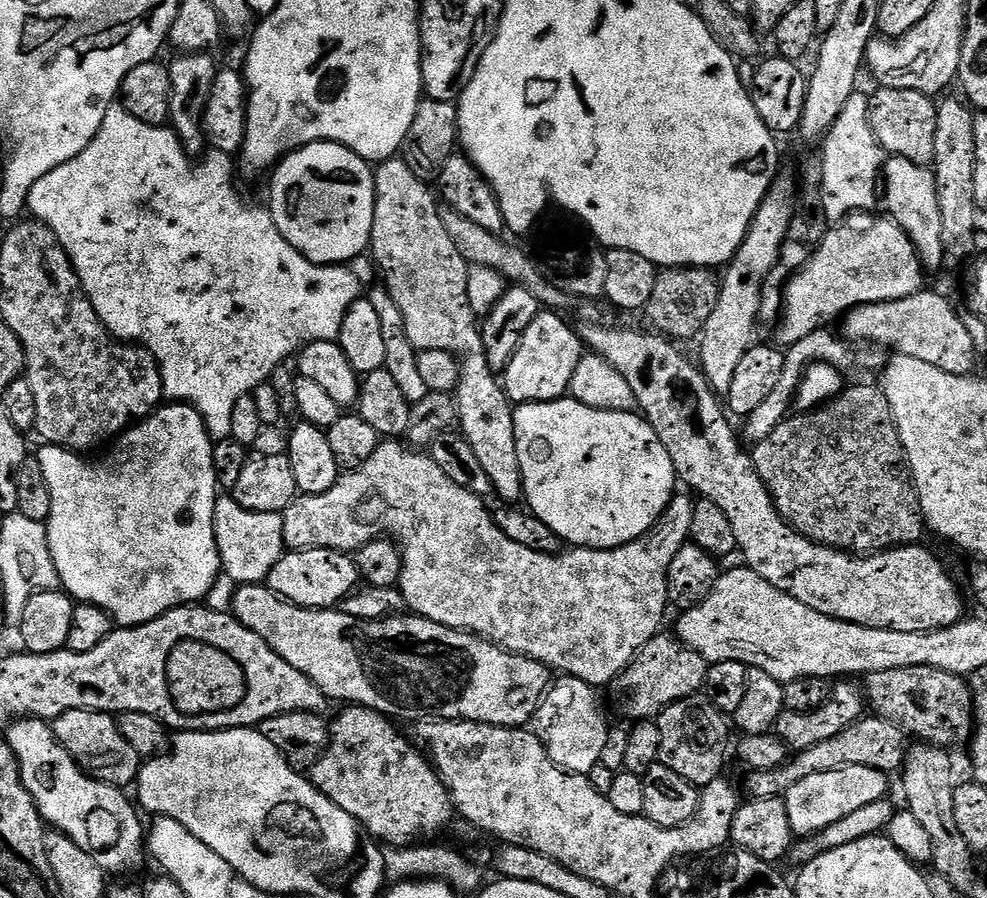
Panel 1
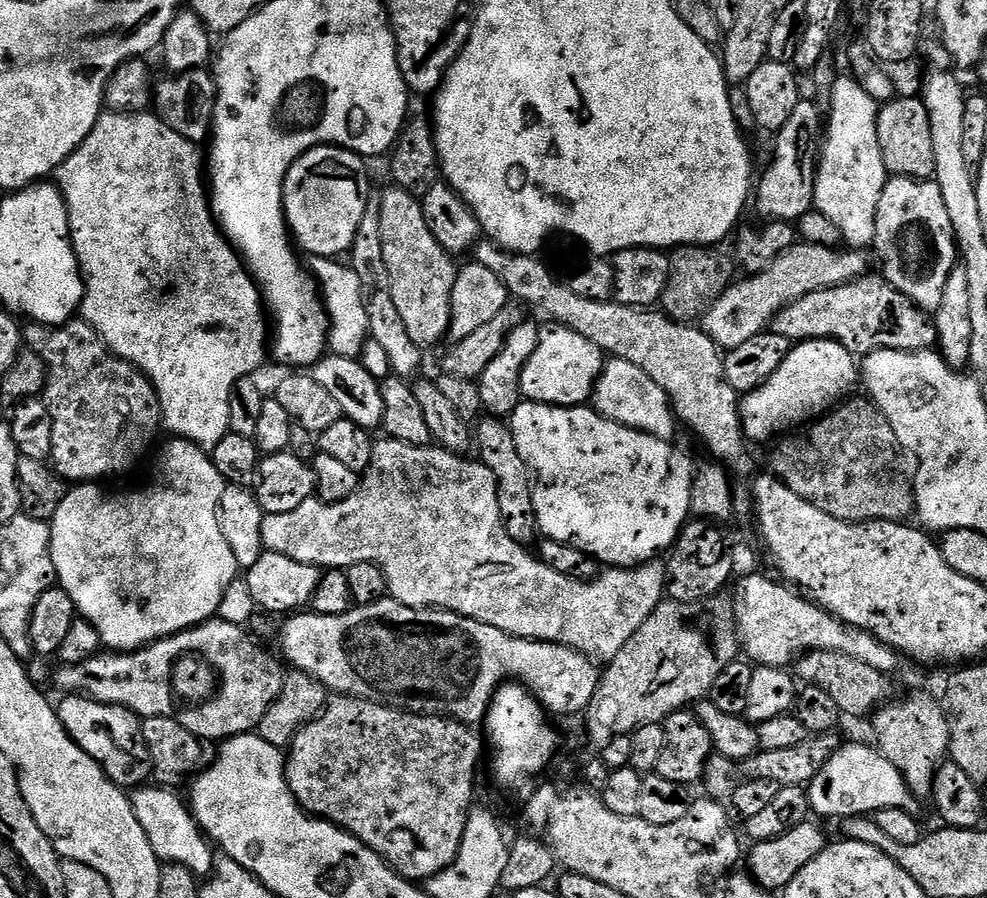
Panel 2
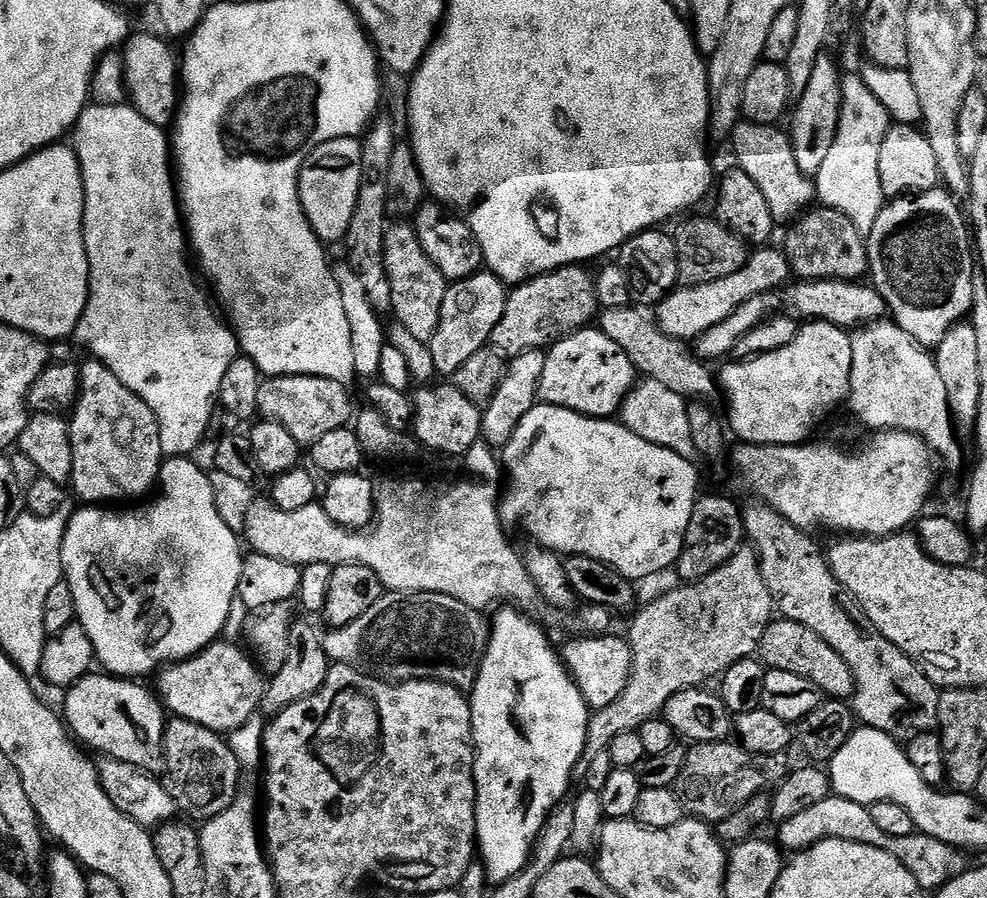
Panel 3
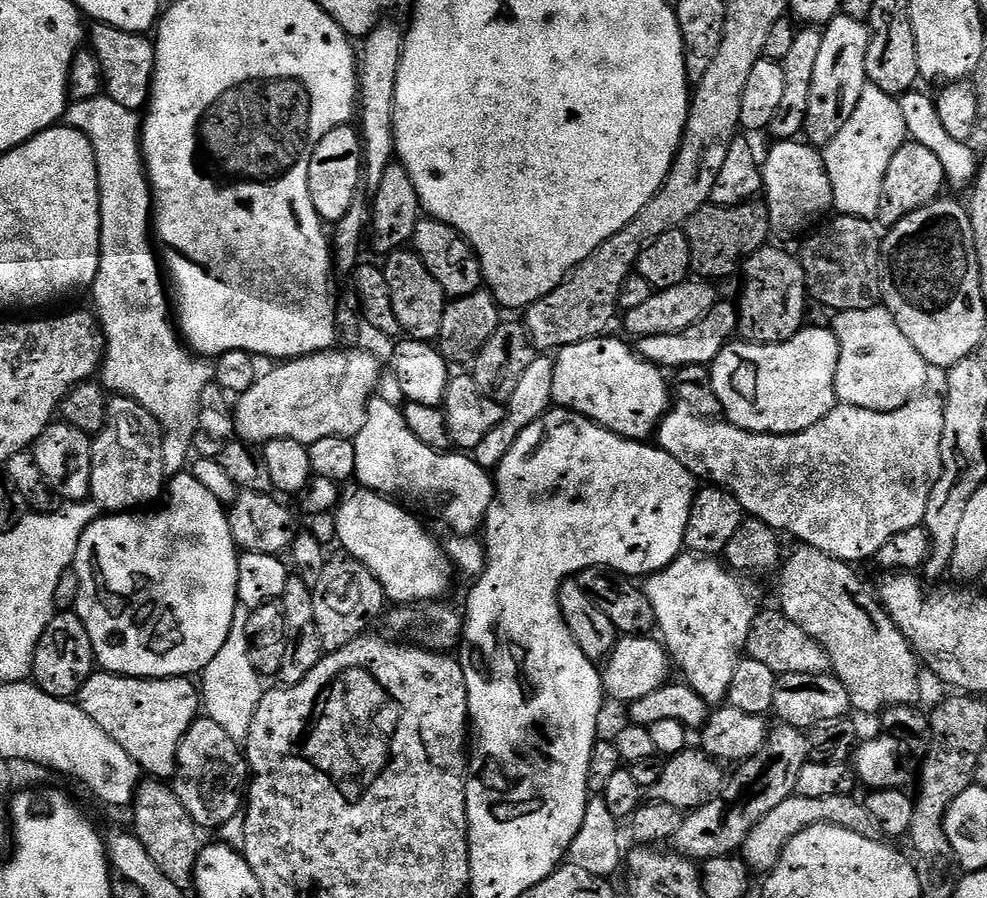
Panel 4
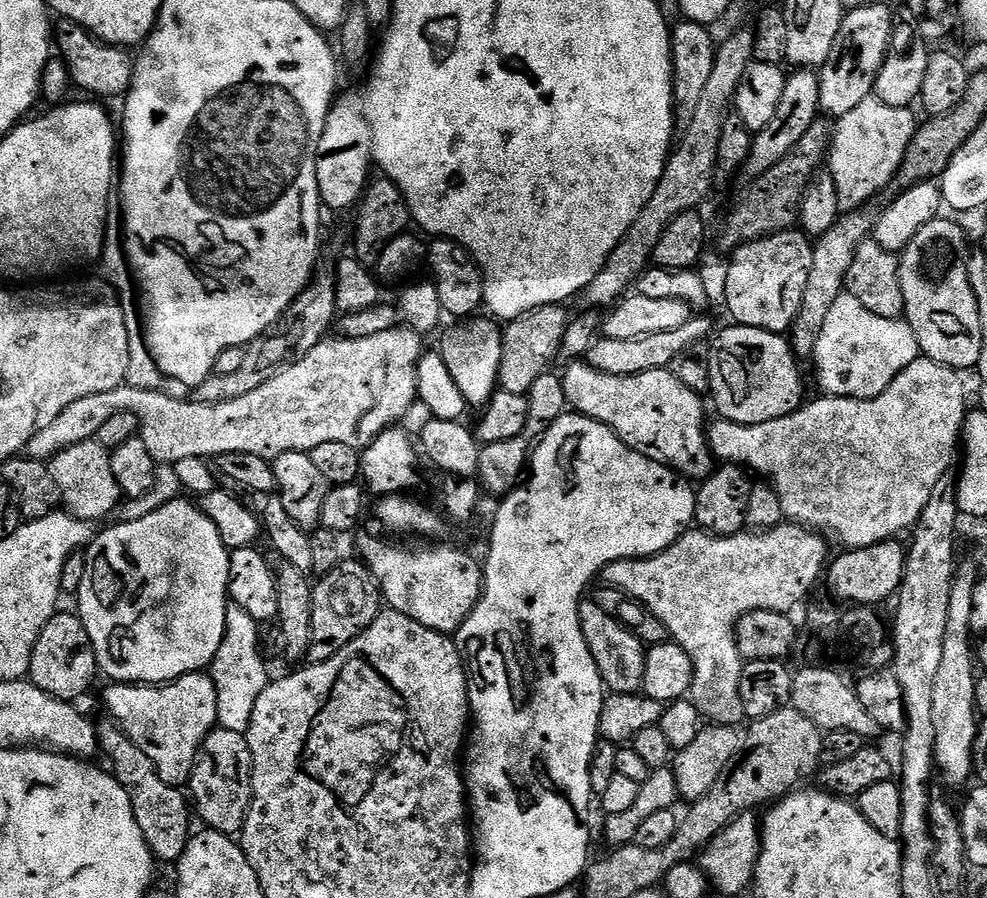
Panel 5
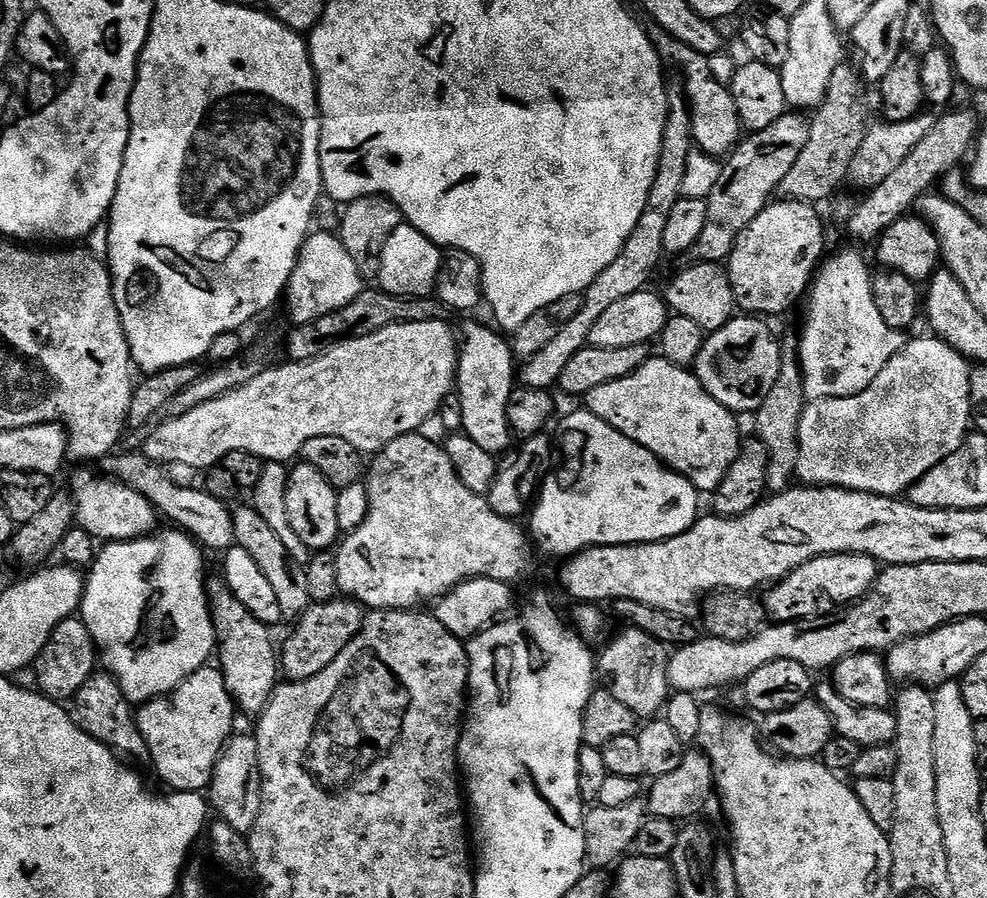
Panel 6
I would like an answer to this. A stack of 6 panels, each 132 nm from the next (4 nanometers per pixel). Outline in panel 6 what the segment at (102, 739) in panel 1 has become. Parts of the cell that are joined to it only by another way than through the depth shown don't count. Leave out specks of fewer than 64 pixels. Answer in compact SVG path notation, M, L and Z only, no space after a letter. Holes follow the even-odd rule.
M216 666L199 668L193 676L186 678L183 684L178 685L168 695L160 696L156 700L147 700L139 705L135 713L136 725L148 747L147 759L152 760L161 782L166 786L165 789L203 793L211 785L212 772L216 768L218 758L234 735L232 727L236 724L236 716L238 717L238 709L226 690L224 673Z

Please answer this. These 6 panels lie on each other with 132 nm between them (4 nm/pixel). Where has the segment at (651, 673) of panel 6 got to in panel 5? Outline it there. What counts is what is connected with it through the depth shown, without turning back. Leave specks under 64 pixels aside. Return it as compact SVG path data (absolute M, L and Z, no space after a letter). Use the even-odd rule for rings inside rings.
M592 598L581 599L582 630L590 646L590 654L604 680L605 689L612 694L639 693L643 689L646 674L646 658L648 657L646 645L632 628L628 629L626 625L619 624L615 619L617 617L613 613L602 610L602 607L596 605Z

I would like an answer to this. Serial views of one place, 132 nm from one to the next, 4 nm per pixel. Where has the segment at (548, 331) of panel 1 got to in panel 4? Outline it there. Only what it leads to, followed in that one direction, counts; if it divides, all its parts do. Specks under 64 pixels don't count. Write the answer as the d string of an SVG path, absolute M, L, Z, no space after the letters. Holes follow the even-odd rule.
M612 334L595 336L574 342L555 353L552 403L557 409L577 412L579 416L601 424L603 428L622 438L644 442L660 427L660 420L670 407L670 384L669 381L668 384L664 381L664 376L665 373L656 365L638 356L631 343L623 344L622 341L615 340Z

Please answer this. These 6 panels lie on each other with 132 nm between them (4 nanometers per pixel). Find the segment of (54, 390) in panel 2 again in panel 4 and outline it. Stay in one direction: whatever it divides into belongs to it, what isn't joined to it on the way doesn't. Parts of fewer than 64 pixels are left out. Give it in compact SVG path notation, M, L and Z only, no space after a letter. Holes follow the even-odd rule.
M118 395L111 399L103 430L92 436L90 500L105 513L119 514L155 505L165 495L164 430L136 400Z

